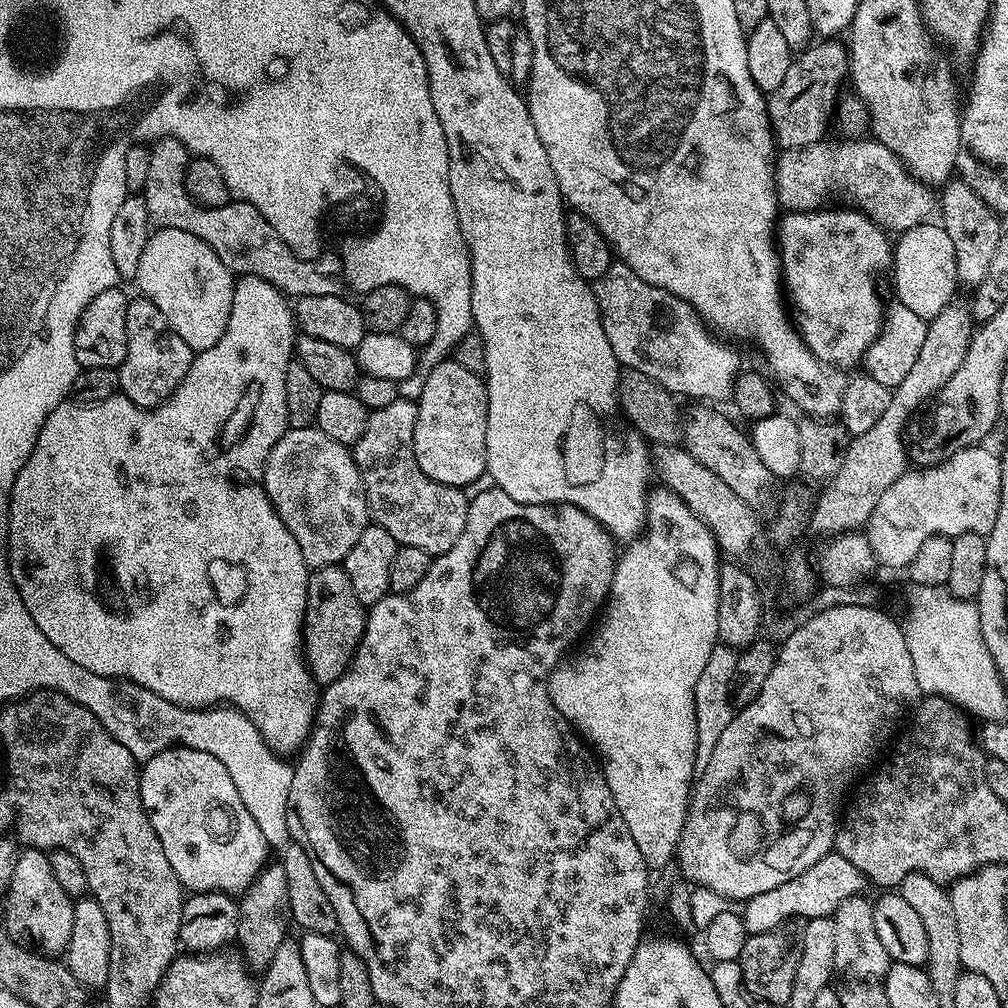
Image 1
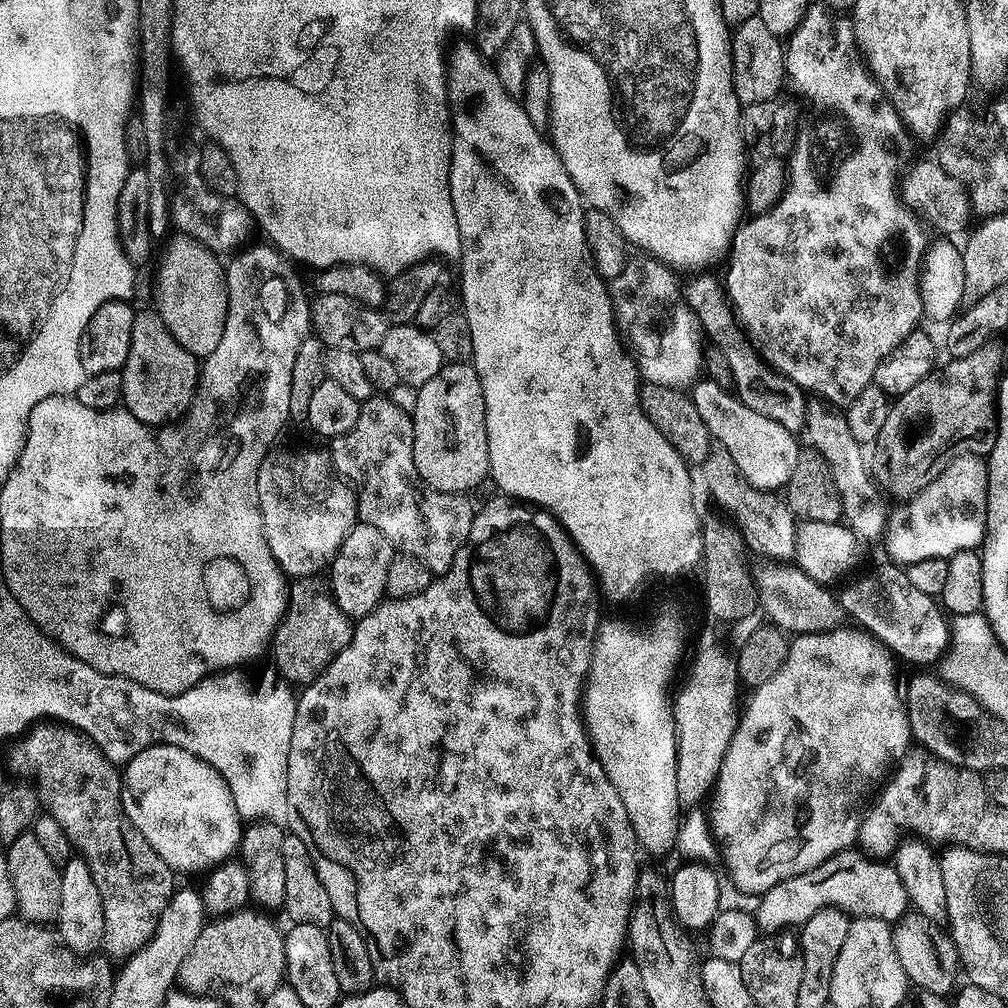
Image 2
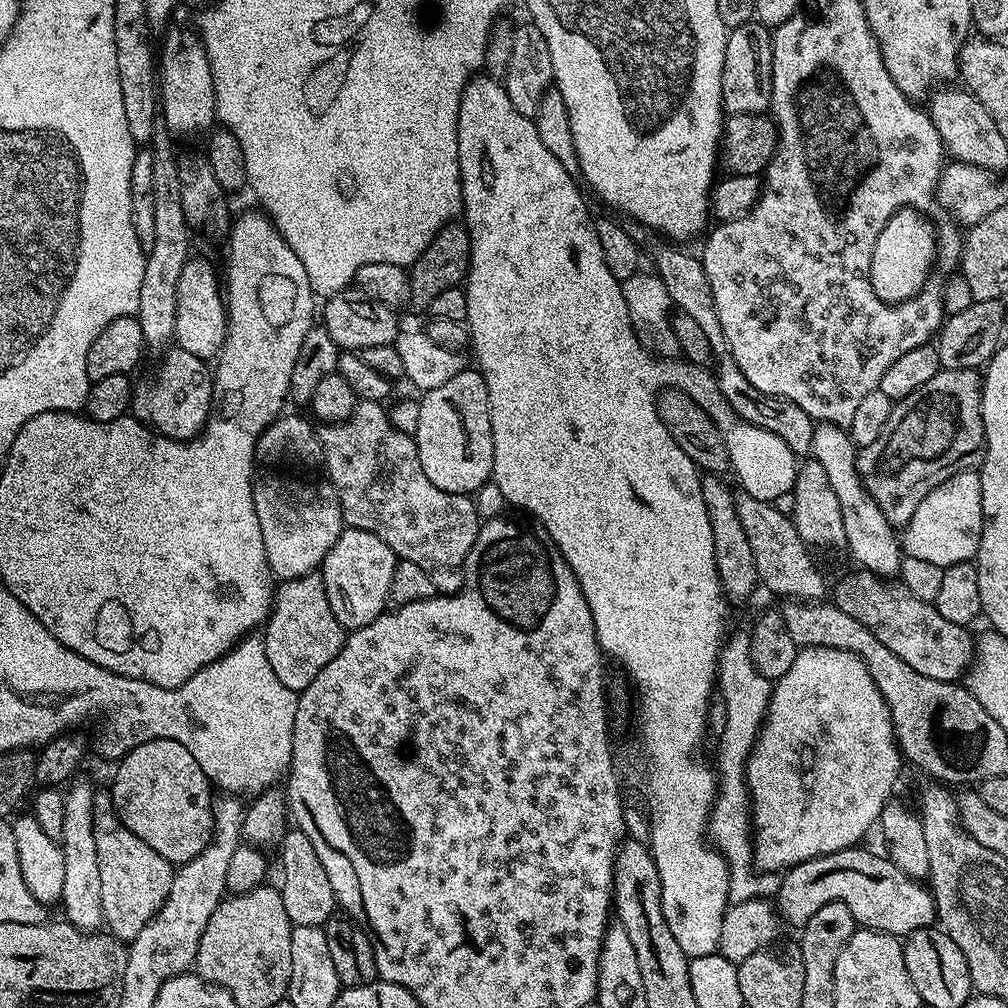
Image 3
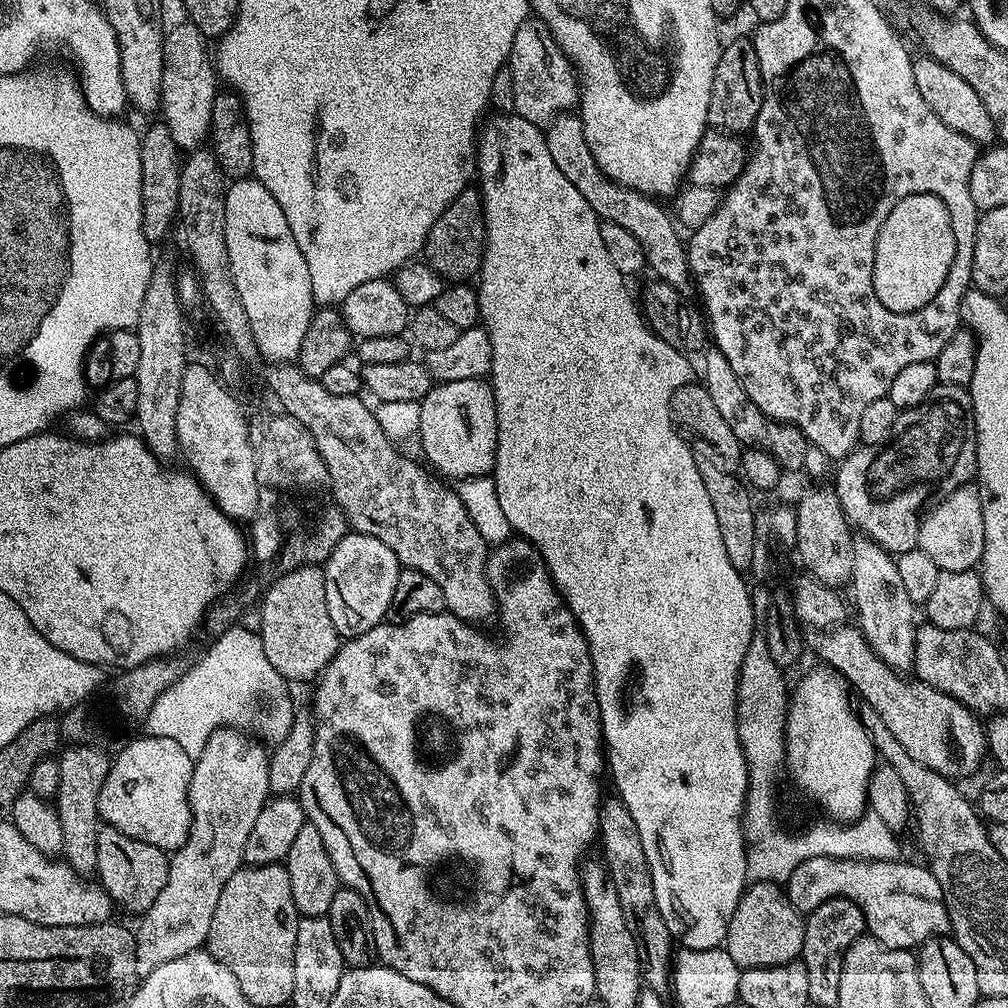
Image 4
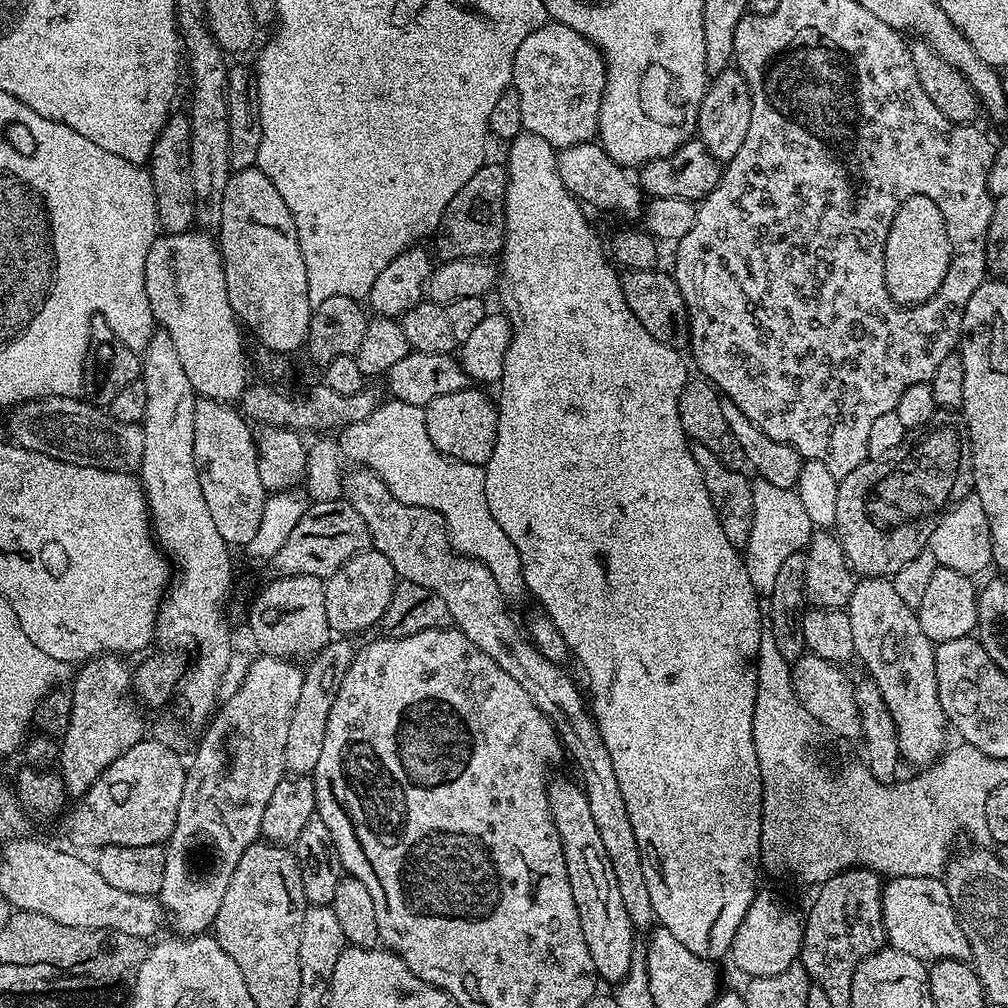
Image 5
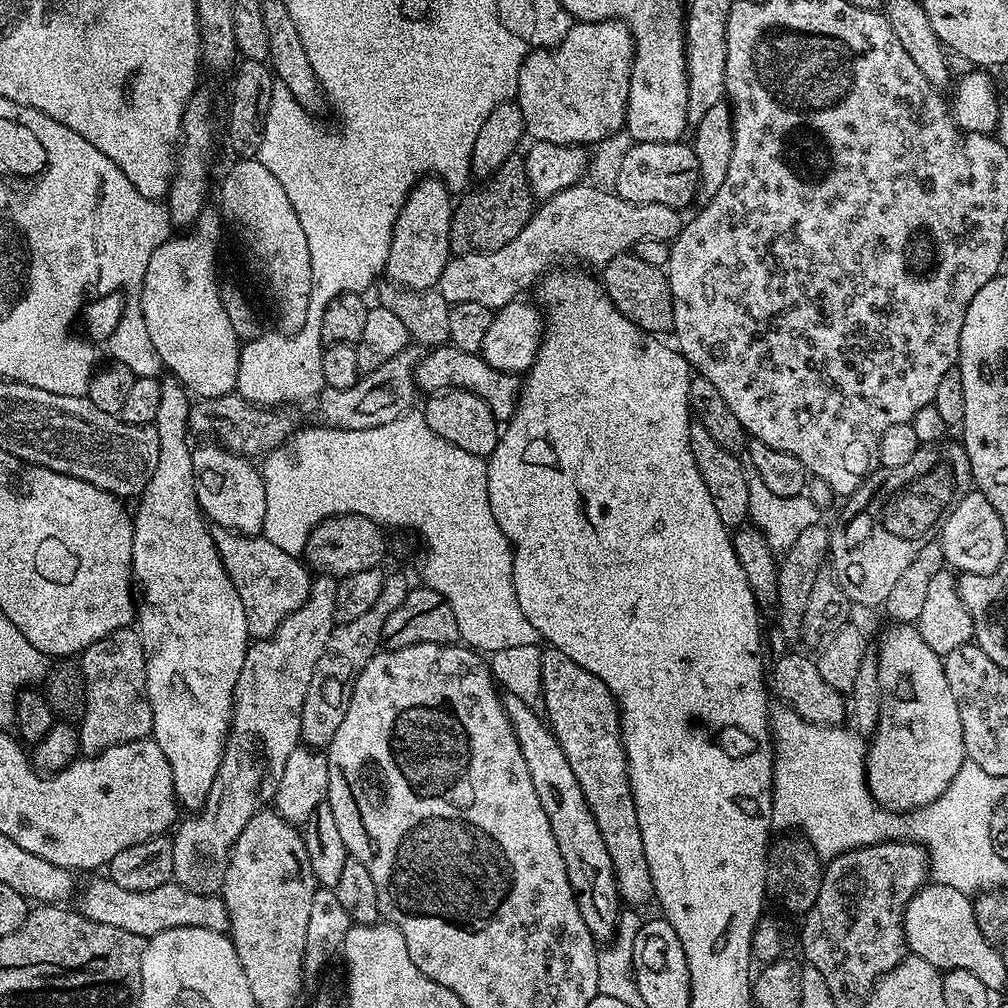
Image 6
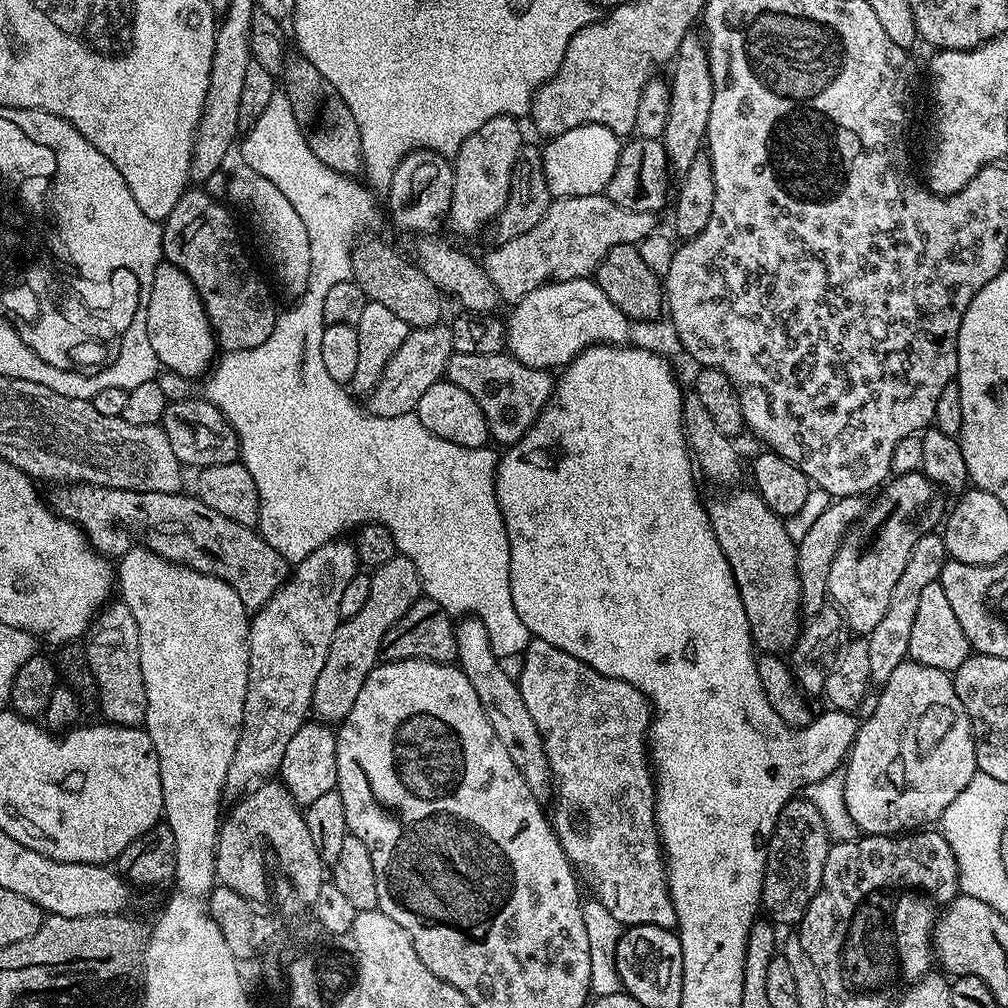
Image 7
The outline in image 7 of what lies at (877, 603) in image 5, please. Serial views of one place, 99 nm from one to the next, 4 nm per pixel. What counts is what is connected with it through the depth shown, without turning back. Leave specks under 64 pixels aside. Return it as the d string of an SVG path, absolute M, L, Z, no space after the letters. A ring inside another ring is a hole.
M905 659L900 664L887 682L879 689L880 697L876 700L876 705L872 708L872 713L868 716L868 721L861 723L856 729L856 737L852 743L852 748L848 752L848 759L842 768L844 778L844 801L846 810L850 814L853 824L861 833L869 836L894 836L907 833L909 830L920 830L925 826L932 826L939 821L950 802L966 789L967 783L976 775L976 751L974 750L974 734L972 733L972 723L966 714L966 706L958 698L958 694L952 685L952 677L947 672L938 670L934 666L922 666L915 664L910 659Z

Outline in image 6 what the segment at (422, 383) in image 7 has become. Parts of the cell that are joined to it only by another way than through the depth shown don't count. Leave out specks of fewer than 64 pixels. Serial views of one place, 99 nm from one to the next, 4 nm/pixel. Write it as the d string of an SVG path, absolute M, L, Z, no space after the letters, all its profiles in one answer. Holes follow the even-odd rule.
M415 347L403 348L390 362L378 366L378 370L366 372L354 386L346 390L334 390L325 387L318 397L320 405L316 408L316 416L325 428L341 428L342 430L370 430L378 426L386 426L404 415L413 407L418 397L416 387L416 362L418 352Z

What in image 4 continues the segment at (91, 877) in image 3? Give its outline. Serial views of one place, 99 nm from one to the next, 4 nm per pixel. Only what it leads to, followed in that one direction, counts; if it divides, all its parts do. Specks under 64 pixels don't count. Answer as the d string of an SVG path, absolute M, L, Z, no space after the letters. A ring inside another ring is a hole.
M87 744L68 746L63 749L63 752L64 754L62 756L60 754L58 758L61 774L59 775L58 790L54 799L56 813L62 822L62 842L64 843L62 856L68 867L73 868L77 876L88 878L95 873L96 863L98 862L98 834L102 827L100 811L98 810L98 794L108 777L110 760L109 757L107 760L100 753L102 751L99 747L89 746Z

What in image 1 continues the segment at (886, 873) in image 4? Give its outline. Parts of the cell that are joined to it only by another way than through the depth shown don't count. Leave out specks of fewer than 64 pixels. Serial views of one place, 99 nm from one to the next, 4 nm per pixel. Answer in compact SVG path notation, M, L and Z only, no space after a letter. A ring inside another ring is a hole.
M829 854L822 857L810 870L790 878L790 882L782 882L782 886L774 886L774 890L766 890L766 894L758 894L743 905L742 919L744 931L748 936L762 934L774 930L780 924L799 918L807 922L814 918L831 916L838 906L849 903L860 891L866 888L863 874L841 856Z

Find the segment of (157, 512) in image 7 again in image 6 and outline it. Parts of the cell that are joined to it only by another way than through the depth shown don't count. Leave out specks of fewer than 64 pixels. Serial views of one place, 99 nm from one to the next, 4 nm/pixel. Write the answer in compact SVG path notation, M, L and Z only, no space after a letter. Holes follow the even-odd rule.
M220 530L215 533L214 539L222 566L230 582L234 582L238 598L242 598L249 637L273 636L280 623L307 602L313 582L309 569L297 557L286 554L286 550L278 550L278 546L274 546L274 542L267 540L263 534L243 536L240 532Z

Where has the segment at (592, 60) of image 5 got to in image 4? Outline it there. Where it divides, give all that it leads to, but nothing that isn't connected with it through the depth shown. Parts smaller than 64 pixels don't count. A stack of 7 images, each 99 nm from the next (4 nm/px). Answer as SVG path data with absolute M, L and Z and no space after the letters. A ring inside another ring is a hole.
M529 18L518 26L518 34L514 34L514 46L510 46L506 65L510 78L514 78L514 112L526 118L526 122L546 126L560 113L571 113L580 103L580 81L578 73L572 67L567 54L558 46L552 32L538 18Z

